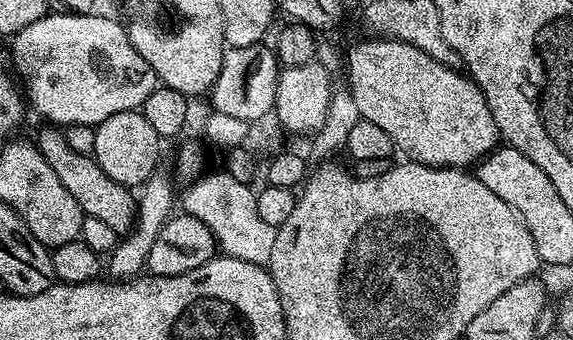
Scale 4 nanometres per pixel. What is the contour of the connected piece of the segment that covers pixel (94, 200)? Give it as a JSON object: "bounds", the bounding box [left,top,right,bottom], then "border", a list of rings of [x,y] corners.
{"bounds":[36,127,136,234],"border":[[[42,127],[46,128],[40,129],[38,137],[36,137],[40,154],[44,154],[44,162],[48,162],[48,166],[52,166],[56,178],[60,178],[64,190],[68,190],[68,194],[72,194],[72,198],[76,198],[83,213],[101,218],[119,234],[129,232],[134,227],[136,215],[135,193],[131,189],[125,188],[120,182],[112,182],[112,178],[108,178],[108,174],[104,174],[104,170],[100,170],[100,166],[95,162],[93,156],[76,154],[76,150],[72,150],[72,146],[68,146],[65,131],[61,127]]]}

